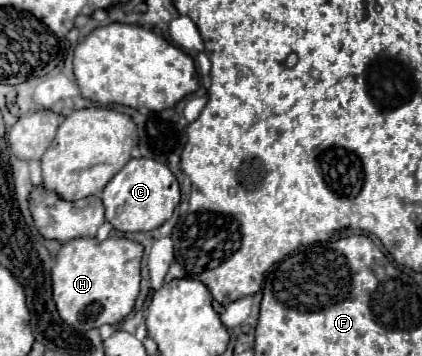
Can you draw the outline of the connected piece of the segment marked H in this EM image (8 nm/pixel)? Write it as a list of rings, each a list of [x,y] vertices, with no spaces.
[[[110,237],[106,241],[96,239],[72,239],[62,245],[56,255],[56,265],[52,269],[52,299],[56,303],[62,321],[76,331],[90,331],[100,325],[120,323],[132,309],[140,291],[140,261],[142,245],[124,237]]]

